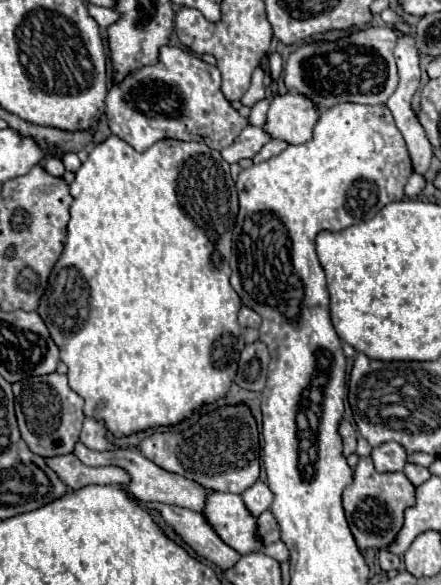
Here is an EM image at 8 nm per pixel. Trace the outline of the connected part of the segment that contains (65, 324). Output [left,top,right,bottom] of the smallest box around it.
[39,135,243,437]

